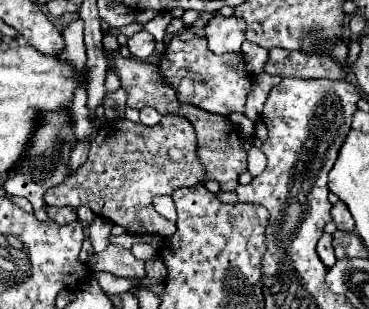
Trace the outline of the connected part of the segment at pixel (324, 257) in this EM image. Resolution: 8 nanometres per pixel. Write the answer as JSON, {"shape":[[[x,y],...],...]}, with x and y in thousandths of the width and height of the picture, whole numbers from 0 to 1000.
{"shape":[[[873,757],[873,770],[862,777],[856,809],[862,809],[867,841],[873,841],[889,867],[911,854],[911,828],[905,828],[905,809],[900,809],[900,764],[894,764],[894,757]]]}

